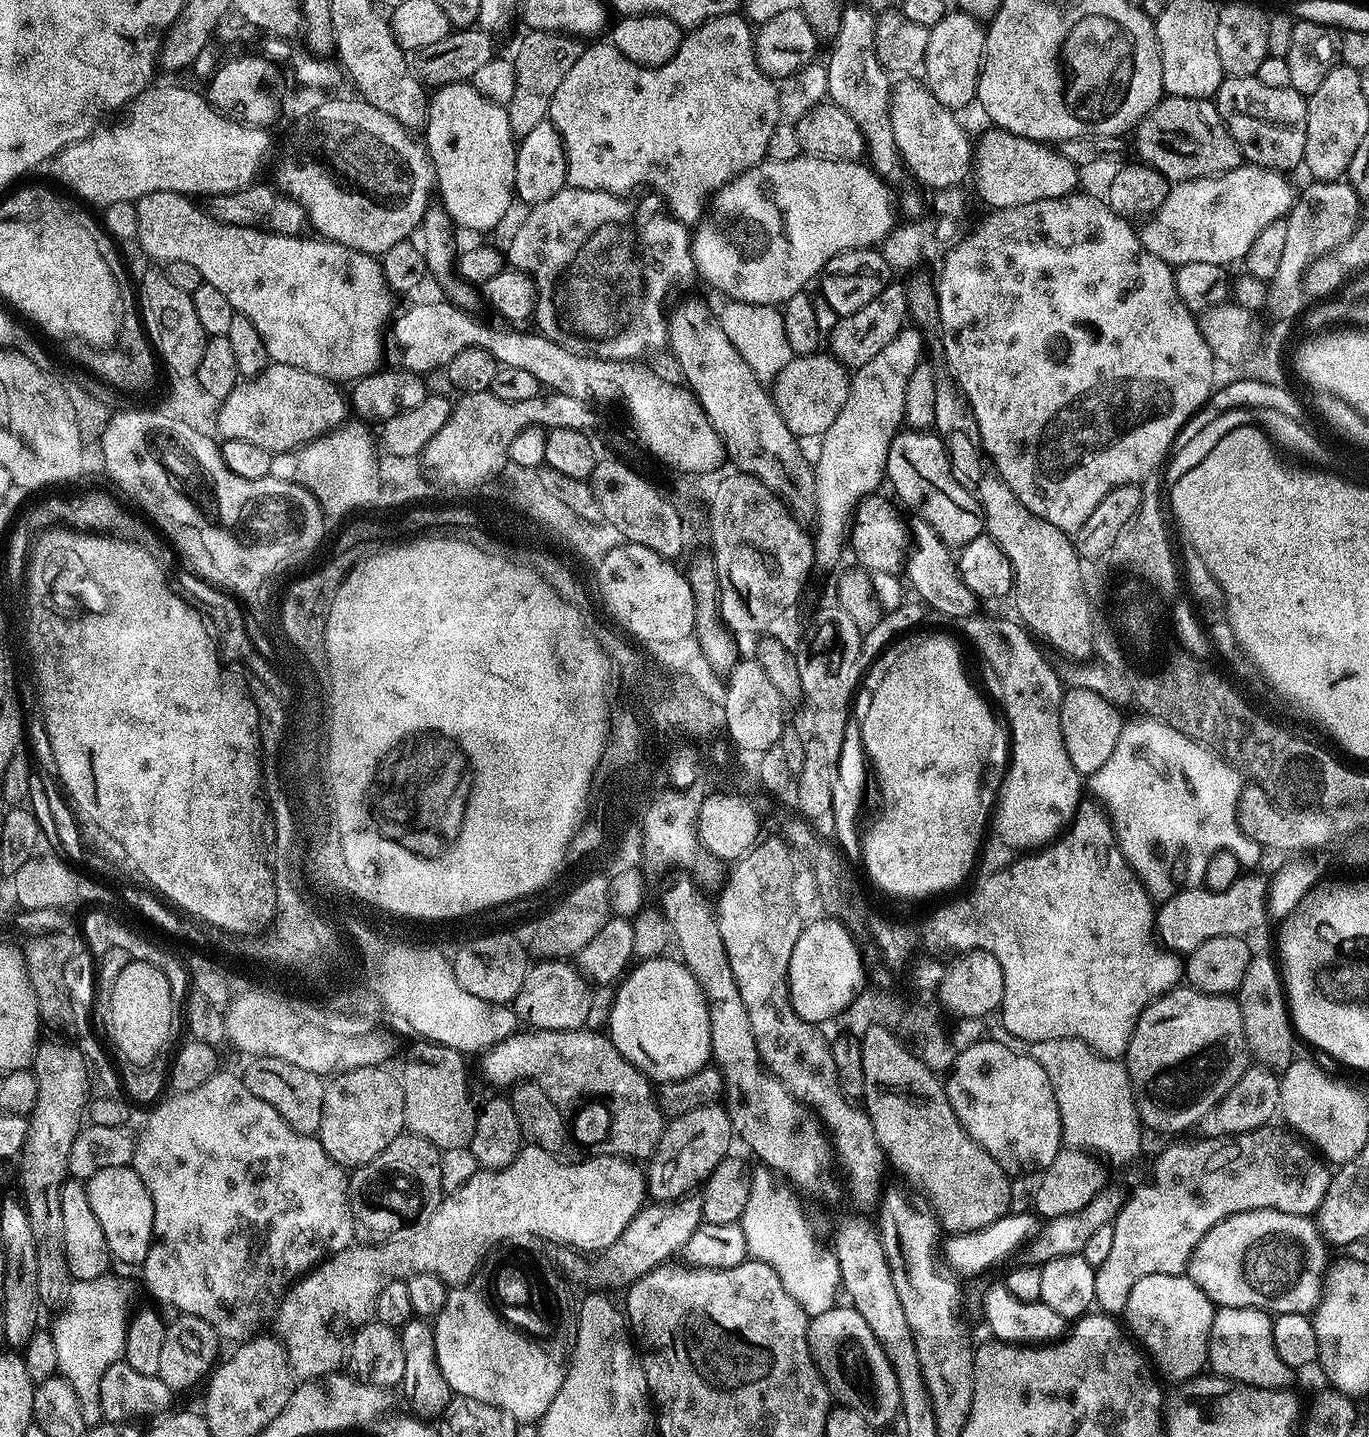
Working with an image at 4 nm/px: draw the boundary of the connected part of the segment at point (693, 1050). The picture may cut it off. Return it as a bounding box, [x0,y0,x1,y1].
[606,959,712,1082]

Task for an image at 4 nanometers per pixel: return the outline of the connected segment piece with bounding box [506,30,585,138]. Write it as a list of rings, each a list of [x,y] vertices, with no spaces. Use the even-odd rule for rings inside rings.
[[[531,30],[523,33],[520,40],[520,49],[514,55],[516,66],[516,89],[514,98],[506,106],[510,126],[517,137],[522,138],[534,130],[534,126],[545,123],[548,120],[550,102],[558,91],[558,85],[570,66],[578,62],[578,58],[584,53],[585,45],[575,36],[569,36],[563,32],[534,32]]]

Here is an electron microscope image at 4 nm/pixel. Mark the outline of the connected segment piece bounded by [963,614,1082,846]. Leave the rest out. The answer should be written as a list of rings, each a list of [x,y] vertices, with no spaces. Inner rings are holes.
[[[976,615],[963,621],[964,632],[988,659],[989,666],[1000,672],[1000,700],[1012,731],[1012,765],[1004,776],[996,812],[994,808],[996,832],[1008,844],[1043,846],[1071,824],[1076,807],[1082,802],[1082,777],[1074,770],[1070,754],[1066,754],[1060,725],[1066,688],[1060,685],[1059,674],[1040,653],[1041,645],[1023,624],[1000,616]]]

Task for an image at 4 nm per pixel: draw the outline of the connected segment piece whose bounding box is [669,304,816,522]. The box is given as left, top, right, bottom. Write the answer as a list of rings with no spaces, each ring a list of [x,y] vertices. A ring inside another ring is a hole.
[[[688,304],[681,312],[671,313],[669,321],[670,349],[676,355],[676,364],[684,375],[683,383],[689,392],[696,397],[702,406],[706,418],[714,426],[714,430],[720,435],[720,441],[724,443],[724,455],[729,461],[733,460],[741,473],[750,475],[765,484],[772,493],[779,496],[788,510],[800,522],[806,521],[816,511],[816,469],[811,459],[804,457],[800,449],[801,441],[786,426],[782,414],[776,408],[773,393],[766,389],[765,381],[759,380],[746,366],[746,358],[734,350],[726,330],[721,326],[719,319],[704,304]]]

